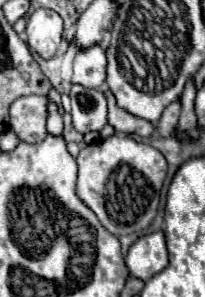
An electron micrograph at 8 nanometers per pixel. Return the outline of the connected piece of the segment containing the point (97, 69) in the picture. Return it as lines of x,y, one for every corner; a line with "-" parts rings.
100,45
78,51
74,59
72,83
78,83
88,89
98,89
104,85
104,67
106,67
106,55

